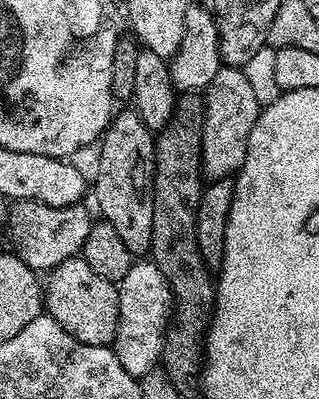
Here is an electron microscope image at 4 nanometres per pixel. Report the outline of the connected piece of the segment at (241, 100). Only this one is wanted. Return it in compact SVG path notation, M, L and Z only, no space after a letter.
M227 65L221 66L218 73L214 73L214 81L210 81L210 85L203 92L204 97L204 124L202 125L202 153L200 154L200 169L205 180L211 181L213 179L227 179L235 176L236 172L240 170L240 166L246 161L246 145L250 141L250 129L254 129L254 121L258 121L261 113L261 105L254 98L254 92L250 81L246 81L246 73L243 69L238 67L229 67Z

